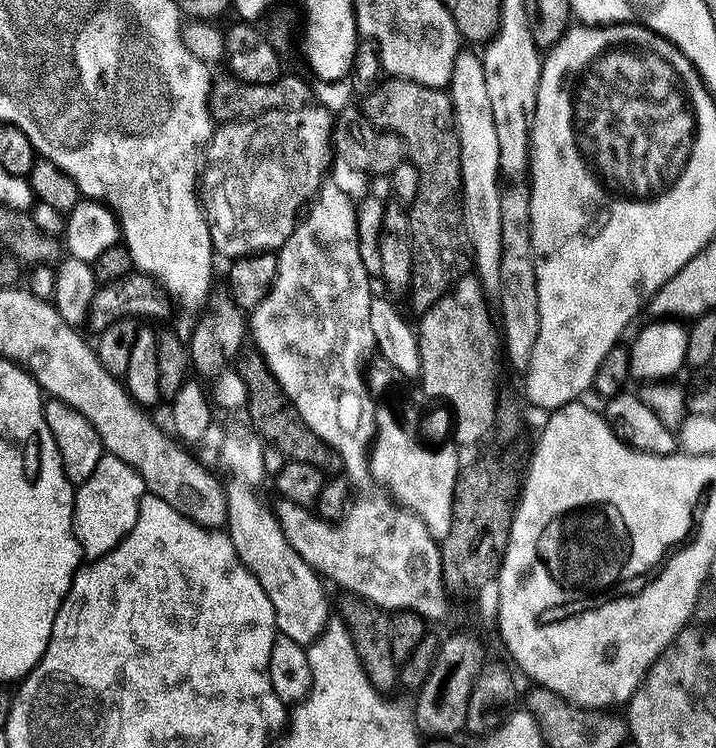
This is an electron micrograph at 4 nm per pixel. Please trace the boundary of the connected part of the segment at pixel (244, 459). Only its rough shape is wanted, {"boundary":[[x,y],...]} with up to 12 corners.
{"boundary":[[236,432],[226,535],[274,606],[307,646],[330,623],[325,585],[286,542],[264,484],[265,445]]}

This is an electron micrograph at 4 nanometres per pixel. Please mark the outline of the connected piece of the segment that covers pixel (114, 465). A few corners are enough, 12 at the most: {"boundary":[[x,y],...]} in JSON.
{"boundary":[[105,455],[76,489],[83,555],[104,556],[138,522],[142,478]]}

